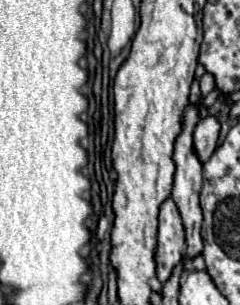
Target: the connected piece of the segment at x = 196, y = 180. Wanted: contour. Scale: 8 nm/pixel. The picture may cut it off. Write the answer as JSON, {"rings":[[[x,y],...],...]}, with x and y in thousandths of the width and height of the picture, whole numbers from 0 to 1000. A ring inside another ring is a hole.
{"rings":[[[783,344],[767,364],[767,397],[758,397],[758,436],[733,462],[725,489],[725,534],[733,534],[733,574],[725,574],[725,620],[717,620],[717,652],[750,692],[750,711],[767,725],[775,751],[775,849],[800,849],[800,836],[842,830],[842,777],[833,777],[833,744],[842,744],[842,685],[825,666],[833,646],[833,613],[842,613],[842,534],[825,528],[808,489],[800,489],[800,430],[825,403],[825,357]]]}

